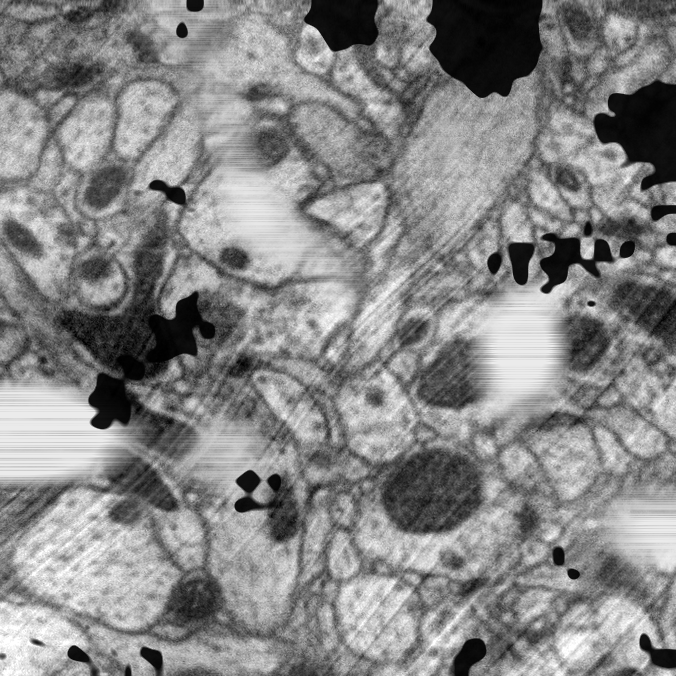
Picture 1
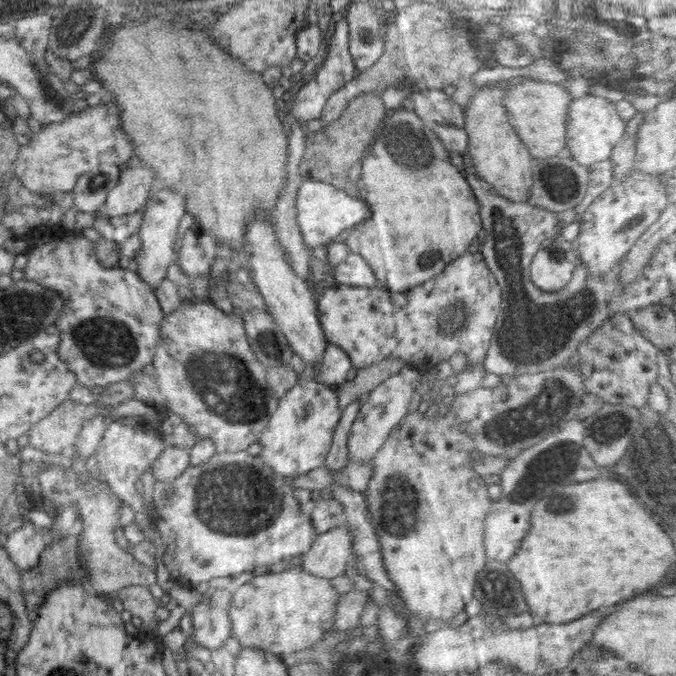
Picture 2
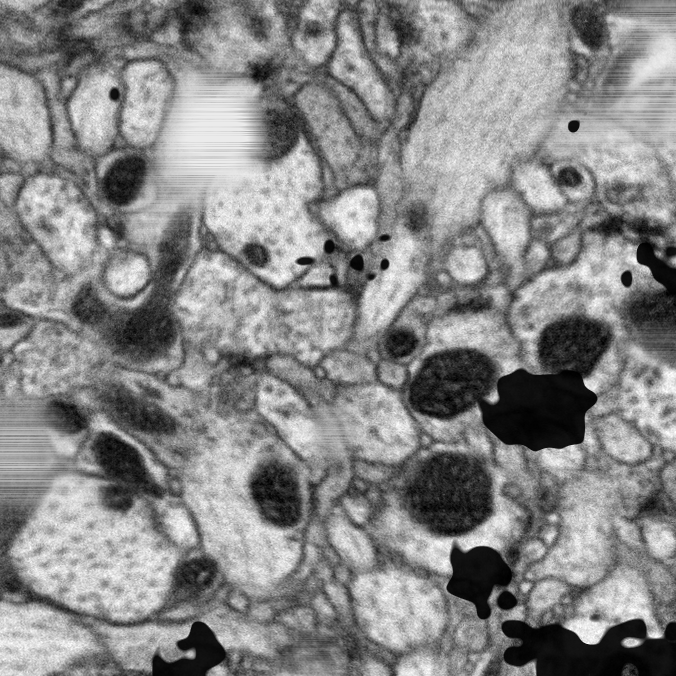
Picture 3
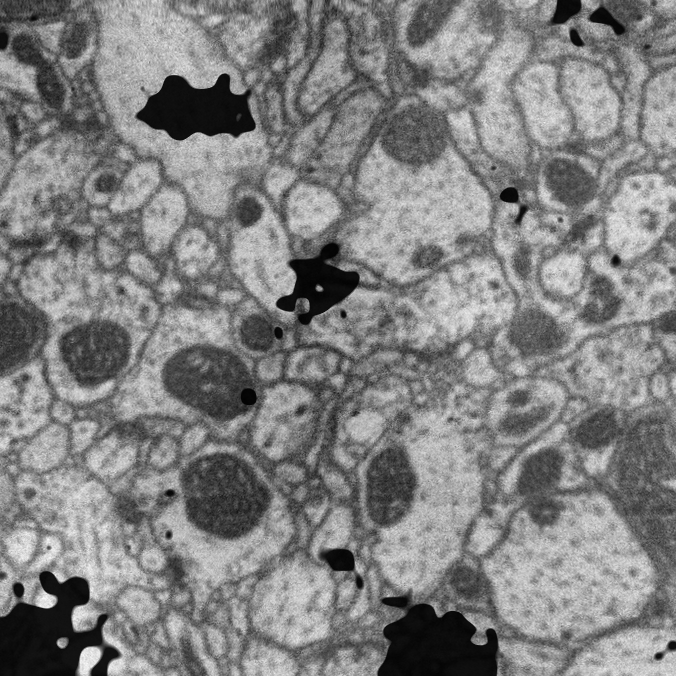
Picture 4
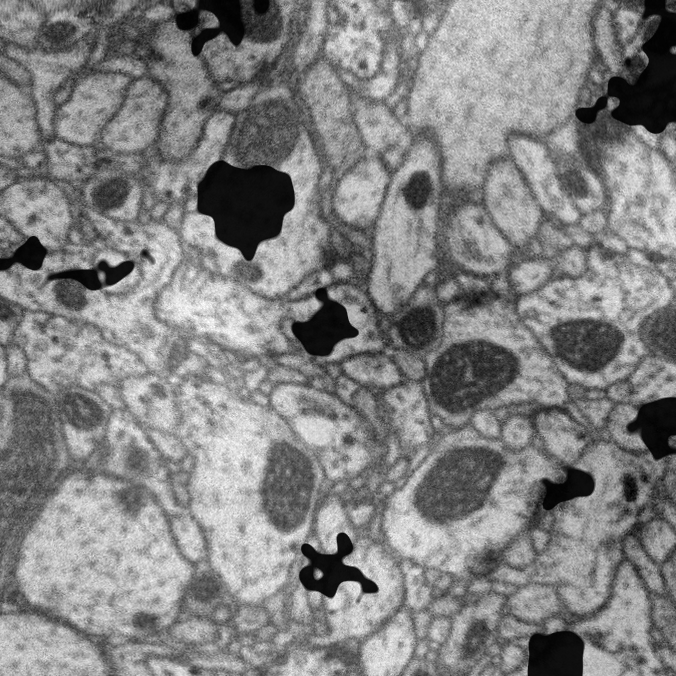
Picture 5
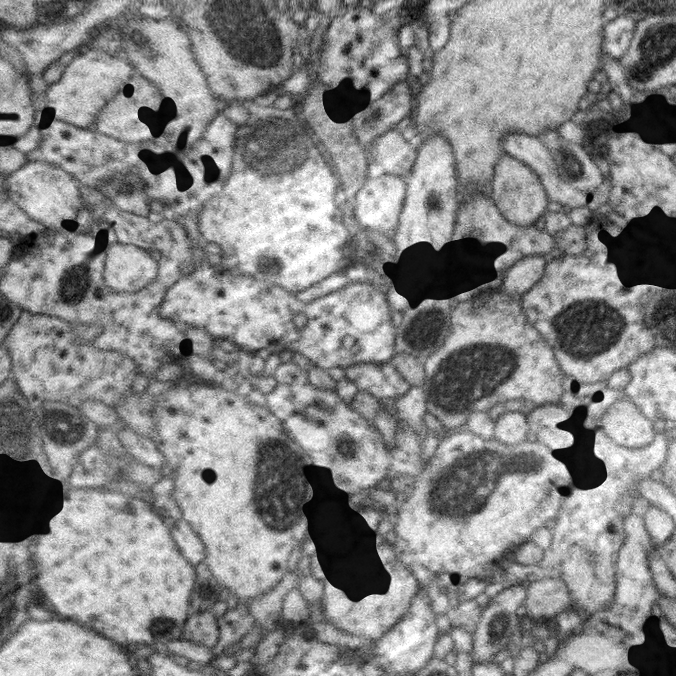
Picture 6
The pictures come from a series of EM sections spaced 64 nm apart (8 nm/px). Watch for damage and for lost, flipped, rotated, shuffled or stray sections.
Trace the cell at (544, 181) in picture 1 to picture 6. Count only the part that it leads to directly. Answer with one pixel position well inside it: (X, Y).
(529, 148)

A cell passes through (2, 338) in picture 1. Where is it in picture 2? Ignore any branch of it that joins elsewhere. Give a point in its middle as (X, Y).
(659, 325)

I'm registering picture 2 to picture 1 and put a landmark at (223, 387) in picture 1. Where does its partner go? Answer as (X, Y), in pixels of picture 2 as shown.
(447, 383)

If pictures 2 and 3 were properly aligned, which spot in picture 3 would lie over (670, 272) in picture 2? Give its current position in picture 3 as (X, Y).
(3, 283)

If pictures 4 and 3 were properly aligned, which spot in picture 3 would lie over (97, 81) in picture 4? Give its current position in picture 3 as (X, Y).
(572, 74)

